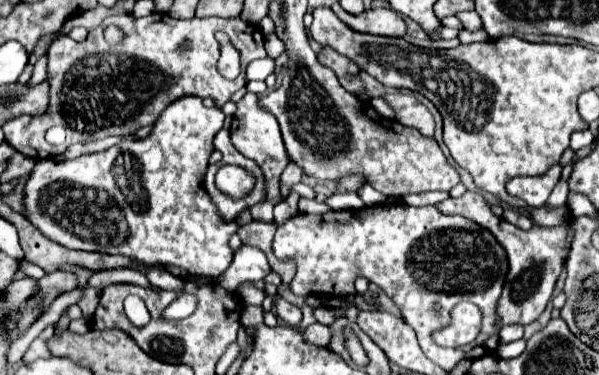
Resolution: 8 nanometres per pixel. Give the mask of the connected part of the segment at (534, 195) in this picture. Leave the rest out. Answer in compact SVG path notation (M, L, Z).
M552 165L544 175L534 177L514 177L506 184L508 193L522 197L528 205L544 205L554 189L554 185L558 183L562 173L562 165Z

